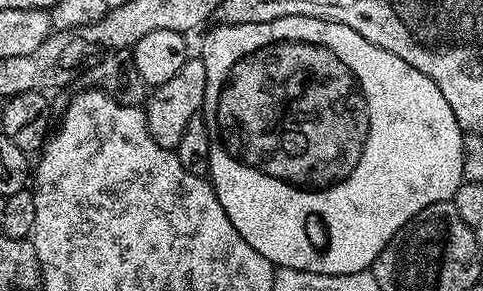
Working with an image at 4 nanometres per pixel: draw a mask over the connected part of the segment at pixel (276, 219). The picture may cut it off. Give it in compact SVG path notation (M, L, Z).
M288 16L287 18L279 18L271 22L259 22L258 24L221 24L214 30L213 41L206 46L203 59L207 70L203 115L211 138L211 162L209 163L208 179L212 183L227 218L231 218L231 226L235 226L235 230L239 230L243 242L247 242L247 246L251 246L251 250L259 250L259 254L263 254L263 258L267 258L270 264L277 268L294 268L295 270L314 272L315 274L355 274L356 272L372 269L375 258L383 250L383 246L387 246L387 242L391 242L393 235L412 216L418 216L422 210L435 202L452 200L453 195L457 192L457 187L463 182L461 178L461 171L463 170L463 129L455 118L447 98L443 98L443 90L439 90L439 86L435 86L435 82L431 82L431 78L427 78L427 74L419 74L419 70L415 70L415 66L403 62L403 58L367 42L367 38L363 38L363 34L351 30L351 26L343 26L334 20L320 20L310 16Z

